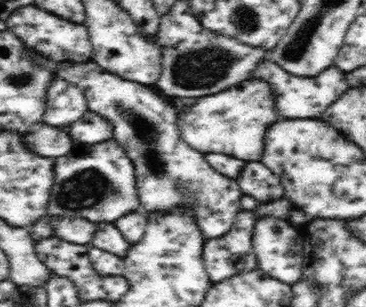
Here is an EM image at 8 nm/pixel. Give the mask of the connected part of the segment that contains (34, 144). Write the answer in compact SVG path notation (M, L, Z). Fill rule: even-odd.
M43 124L38 131L23 134L21 139L34 155L52 159L70 153L76 143L66 128L48 124Z

